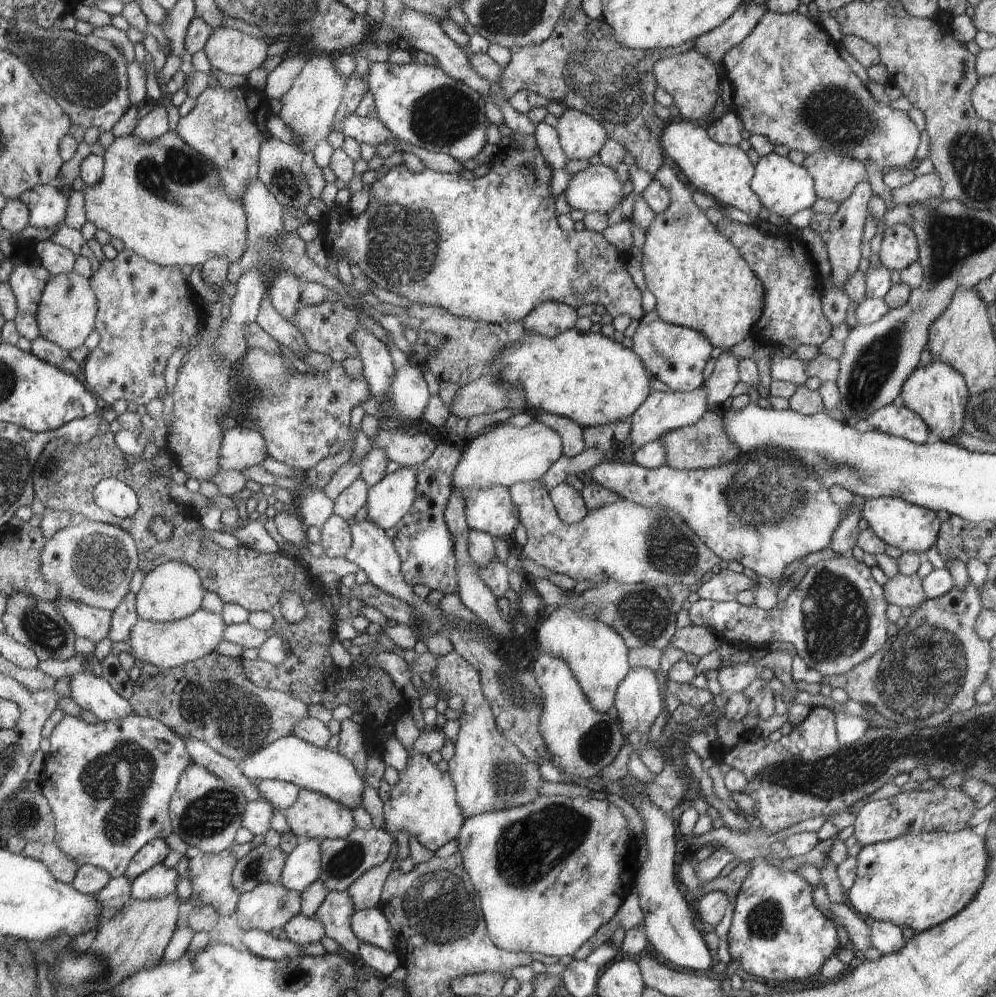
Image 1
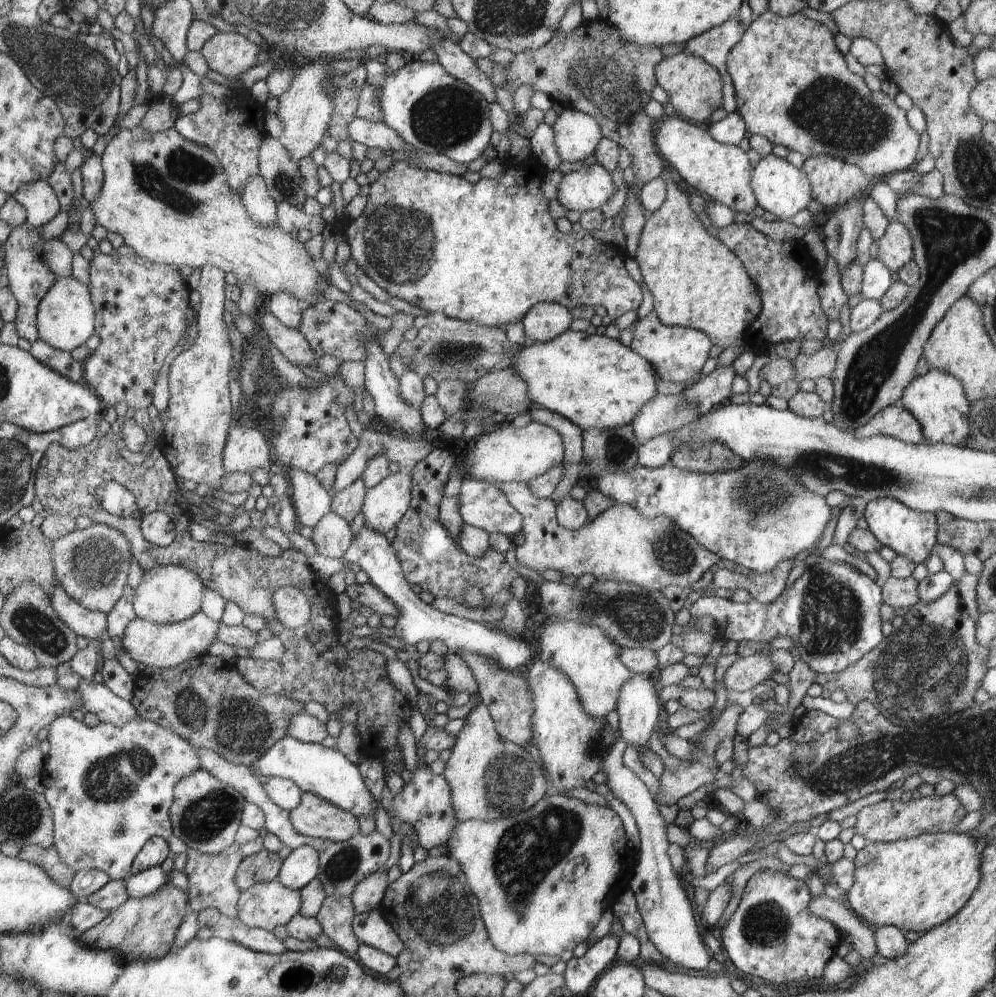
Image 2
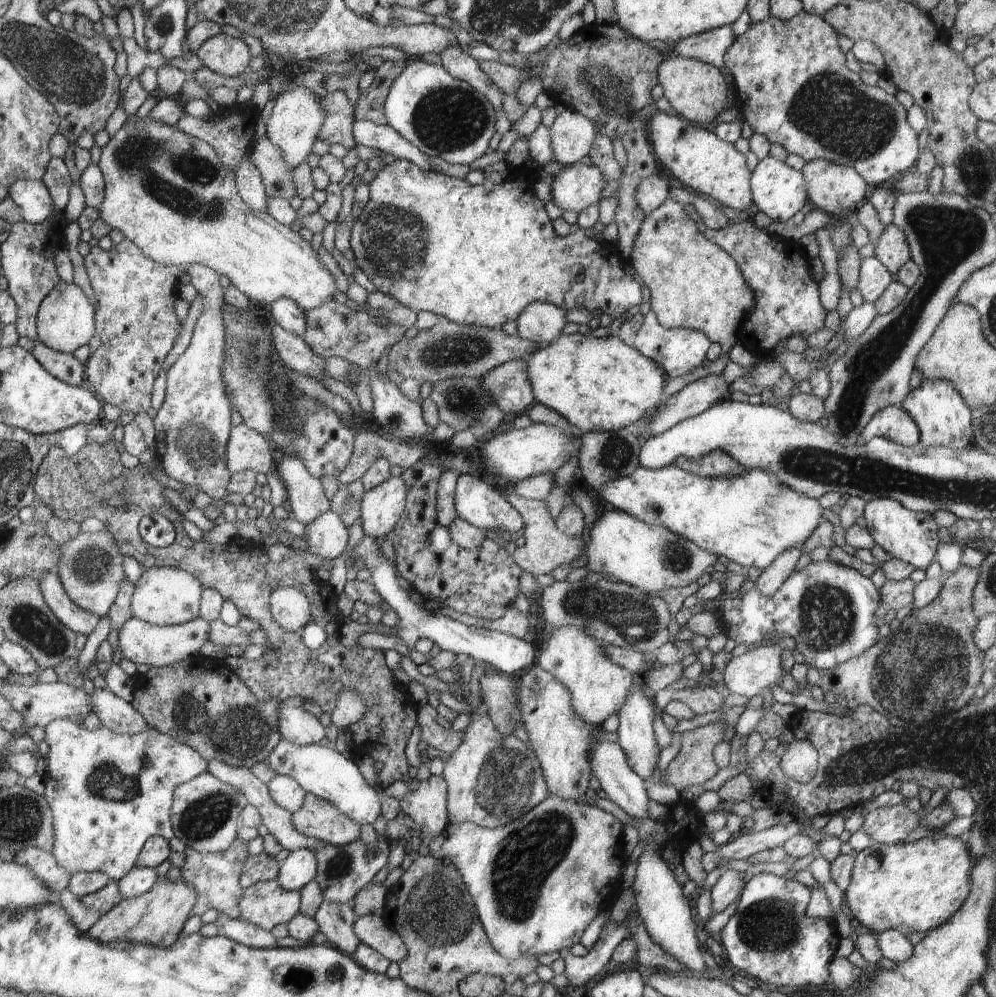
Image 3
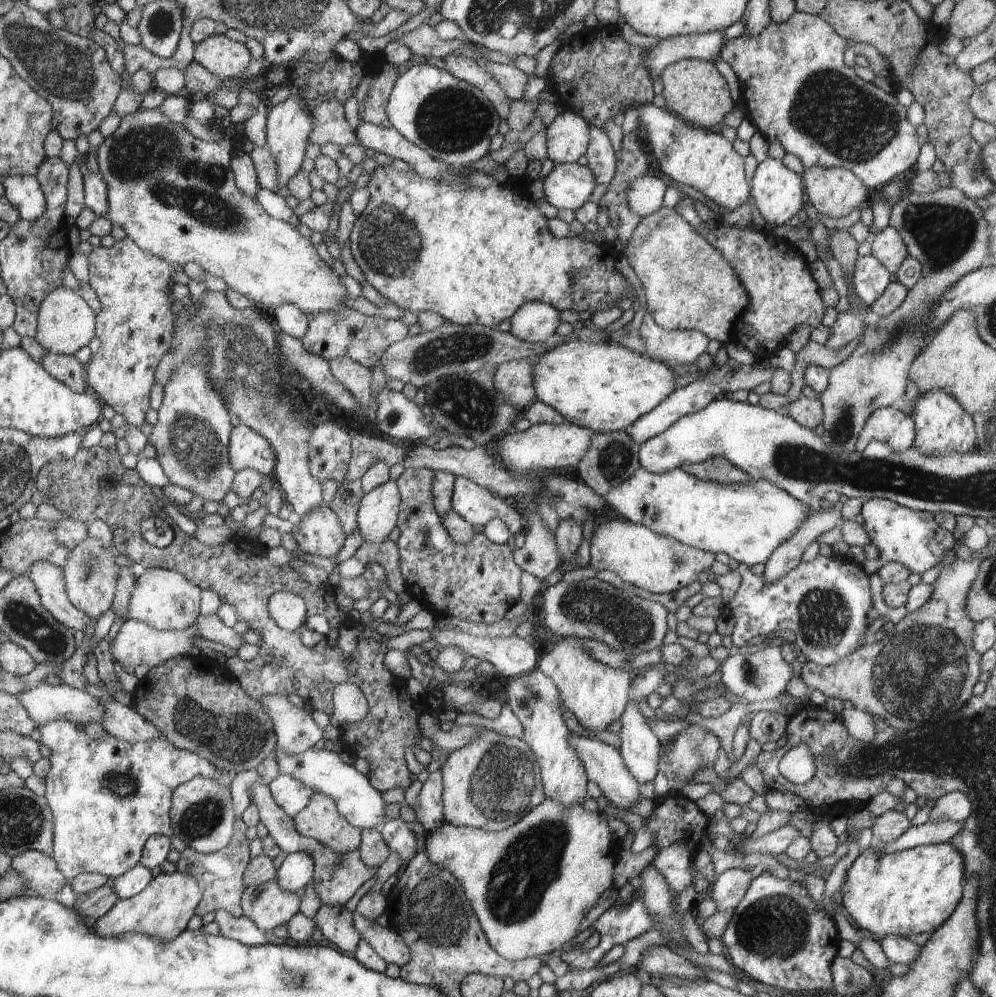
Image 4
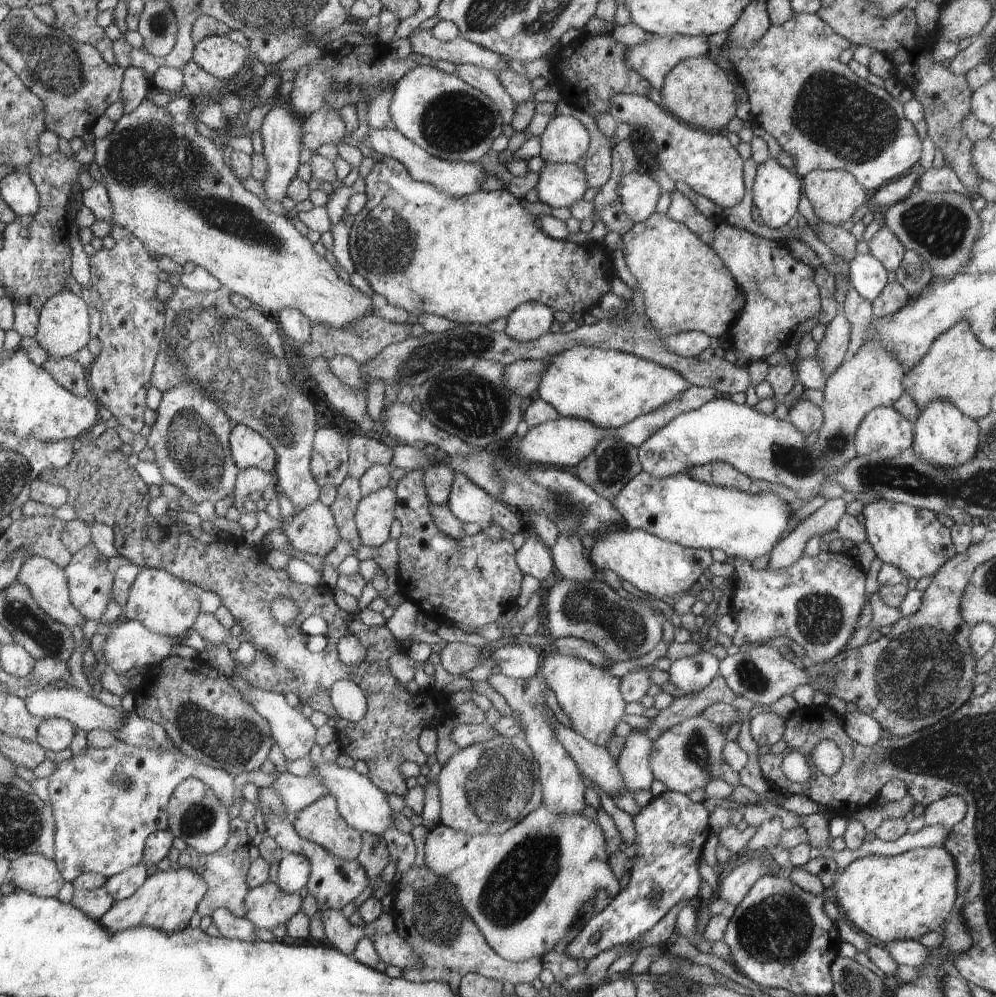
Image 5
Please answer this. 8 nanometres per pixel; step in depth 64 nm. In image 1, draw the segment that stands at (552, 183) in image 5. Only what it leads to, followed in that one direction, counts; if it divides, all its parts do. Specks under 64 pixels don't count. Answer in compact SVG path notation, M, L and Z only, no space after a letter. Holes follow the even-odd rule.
M599 163L573 174L563 195L573 210L608 215L626 198L622 198L622 186L615 170Z

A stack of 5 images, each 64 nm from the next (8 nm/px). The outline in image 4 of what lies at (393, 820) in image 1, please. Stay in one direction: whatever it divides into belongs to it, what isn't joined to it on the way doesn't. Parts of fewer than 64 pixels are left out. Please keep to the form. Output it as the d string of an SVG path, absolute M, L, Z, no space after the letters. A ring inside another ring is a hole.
M440 771L429 774L422 785L417 804L415 815L426 834L433 833L445 824L444 779Z

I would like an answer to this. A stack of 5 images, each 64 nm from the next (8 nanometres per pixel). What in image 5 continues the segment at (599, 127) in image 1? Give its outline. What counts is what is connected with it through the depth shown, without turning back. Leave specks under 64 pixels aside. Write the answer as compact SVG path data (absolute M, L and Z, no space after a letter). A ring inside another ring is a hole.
M556 115L539 136L540 154L548 163L574 163L584 157L590 146L588 129L578 119Z

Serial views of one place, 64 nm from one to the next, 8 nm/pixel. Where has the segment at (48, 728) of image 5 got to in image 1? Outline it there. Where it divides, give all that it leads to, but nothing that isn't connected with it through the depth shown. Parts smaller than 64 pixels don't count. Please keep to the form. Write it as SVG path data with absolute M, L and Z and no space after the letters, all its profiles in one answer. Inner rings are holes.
M136 712L126 717L124 721L98 721L96 724L87 723L80 717L66 715L54 726L49 736L50 750L46 754L44 770L40 778L37 780L42 789L42 794L49 801L50 808L55 816L55 837L53 842L64 854L67 854L79 868L84 865L92 865L104 869L111 878L124 877L133 858L146 844L153 838L160 837L165 839L173 832L169 815L169 804L177 789L177 784L182 772L187 766L193 764L193 758L190 750L187 749L185 740L177 732L170 730L165 723L158 719L140 716Z

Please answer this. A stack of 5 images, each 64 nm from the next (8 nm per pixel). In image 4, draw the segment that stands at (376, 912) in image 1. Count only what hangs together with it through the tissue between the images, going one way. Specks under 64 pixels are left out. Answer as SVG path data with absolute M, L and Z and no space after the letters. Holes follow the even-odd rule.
M356 912L353 914L353 923L361 938L374 948L382 960L399 967L410 962L410 949L396 930L386 928L381 921L371 921Z

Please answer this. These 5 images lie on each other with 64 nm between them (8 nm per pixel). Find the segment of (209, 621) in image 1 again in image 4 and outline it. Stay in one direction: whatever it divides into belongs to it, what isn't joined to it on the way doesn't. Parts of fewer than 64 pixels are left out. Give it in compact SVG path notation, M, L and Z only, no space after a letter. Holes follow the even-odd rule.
M128 619L121 626L114 640L111 642L112 658L123 668L136 668L140 664L148 664L150 668L161 665L169 658L186 655L193 646L194 638L198 636L195 625L181 631L159 631L154 627L136 619Z

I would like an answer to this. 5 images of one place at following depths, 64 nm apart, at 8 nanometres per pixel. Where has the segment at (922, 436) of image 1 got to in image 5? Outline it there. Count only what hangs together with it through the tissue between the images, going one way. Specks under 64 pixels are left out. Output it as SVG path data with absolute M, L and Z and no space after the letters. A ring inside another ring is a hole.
M873 408L857 428L855 451L858 457L878 453L883 459L898 456L898 452L913 446L912 422L892 408Z

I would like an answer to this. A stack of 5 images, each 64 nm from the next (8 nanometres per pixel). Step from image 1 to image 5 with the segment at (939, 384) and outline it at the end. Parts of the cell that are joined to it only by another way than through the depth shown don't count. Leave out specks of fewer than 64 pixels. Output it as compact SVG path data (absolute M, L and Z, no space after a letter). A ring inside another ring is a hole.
M932 401L920 411L916 420L914 454L932 466L949 469L961 465L980 454L980 429L978 423L962 414L957 406L948 401Z

